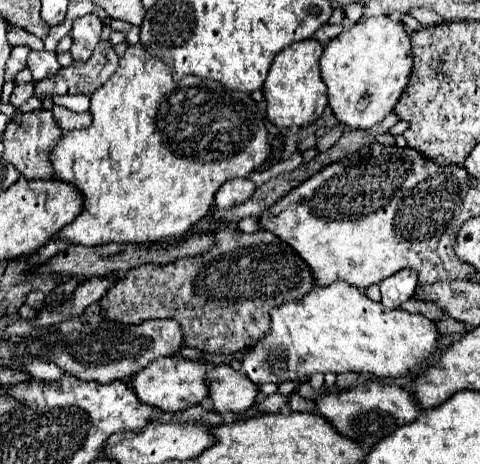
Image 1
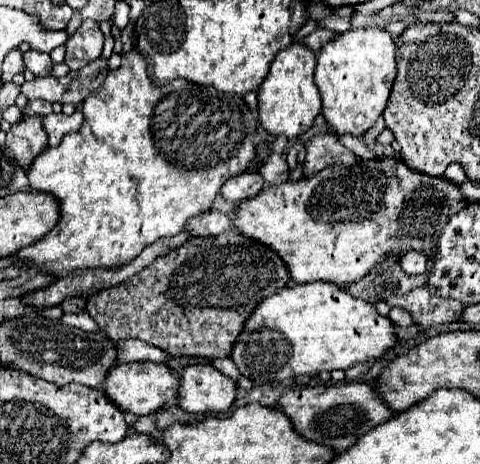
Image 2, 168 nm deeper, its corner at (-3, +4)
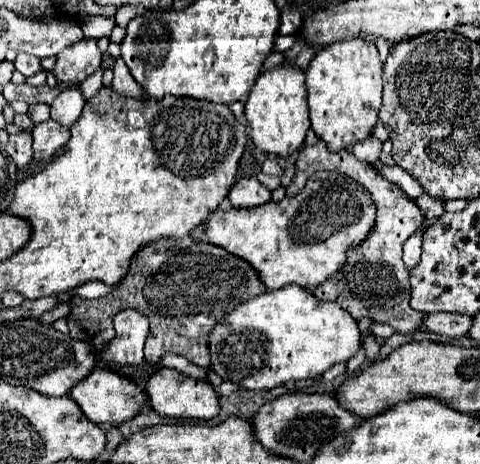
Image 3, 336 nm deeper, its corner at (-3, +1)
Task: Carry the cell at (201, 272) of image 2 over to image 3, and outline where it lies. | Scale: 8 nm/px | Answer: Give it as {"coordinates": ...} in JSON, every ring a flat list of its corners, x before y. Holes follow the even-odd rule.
{"coordinates":[[190,235,164,237,150,241,132,257,126,277,106,297,88,301,72,295,68,315,70,337,88,341,96,353,102,353,114,337,114,315,132,307,150,319,150,335,146,339,146,361,150,365,172,351,204,369,210,365,208,333,228,311,264,291,266,287,260,283,258,273,222,247,196,241]]}

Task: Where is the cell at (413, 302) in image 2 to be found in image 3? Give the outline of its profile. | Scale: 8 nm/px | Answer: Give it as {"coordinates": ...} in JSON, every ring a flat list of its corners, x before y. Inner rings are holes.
{"coordinates":[[318,141,312,147,304,147,298,153,296,173,294,173,292,183,286,187,286,195,288,197,298,195,302,191,302,187,306,185,306,181,316,171,344,173,344,175,352,177,354,181,358,181,364,189,368,189,376,203,376,223,374,223,370,235,366,235,366,239,360,243,360,247,352,247,350,251,346,251,348,257,346,257,342,271,338,271,338,275,332,275,330,279,326,279,326,283,322,283,322,287,310,289,310,293,314,293,322,301,336,301,346,311,350,311,350,315,356,321,360,321,362,317,368,317,376,323,388,323,398,333,412,333,412,331,420,329,424,315,410,307,408,269,402,263,402,243,414,231,418,231,424,223,422,221,424,217,422,217,418,205,412,199,408,199,406,193,398,185,380,177,372,165,358,161,352,151,330,153,322,141]]}

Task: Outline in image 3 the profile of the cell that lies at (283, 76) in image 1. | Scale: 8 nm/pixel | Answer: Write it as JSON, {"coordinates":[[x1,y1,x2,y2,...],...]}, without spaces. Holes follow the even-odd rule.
{"coordinates":[[280,65,276,69,264,71,244,103,244,115,248,125,248,135,252,143,262,151,282,159,288,159,304,143,306,131,310,129,308,103,306,103,306,85,304,71,290,65]]}

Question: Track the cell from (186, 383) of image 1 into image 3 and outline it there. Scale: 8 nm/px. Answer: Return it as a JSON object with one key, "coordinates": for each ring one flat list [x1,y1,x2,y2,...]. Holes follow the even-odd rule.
{"coordinates":[[94,369,86,379,82,379,82,383,76,383,68,395,74,399,74,403,78,403,78,407,84,411,84,415,96,425,124,423,148,405,146,393,140,385,128,381,126,377,122,377,118,373,106,371,106,369]]}

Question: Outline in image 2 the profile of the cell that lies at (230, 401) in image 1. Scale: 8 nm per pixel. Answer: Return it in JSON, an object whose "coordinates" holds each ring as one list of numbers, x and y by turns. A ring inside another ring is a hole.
{"coordinates":[[210,364,186,366,180,376,180,408,186,412,228,414,236,394,236,382]]}

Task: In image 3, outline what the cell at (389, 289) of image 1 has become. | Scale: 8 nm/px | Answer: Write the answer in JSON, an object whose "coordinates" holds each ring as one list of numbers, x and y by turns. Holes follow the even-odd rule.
{"coordinates":[[416,231,414,235,410,235,404,243,404,263,408,269,416,267,418,259,420,259,420,245,422,245,422,231]]}

